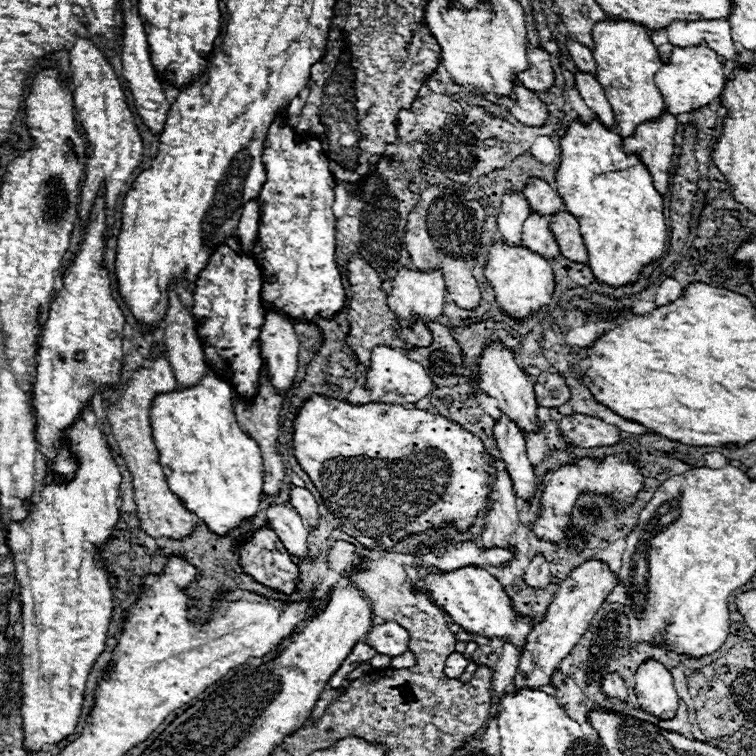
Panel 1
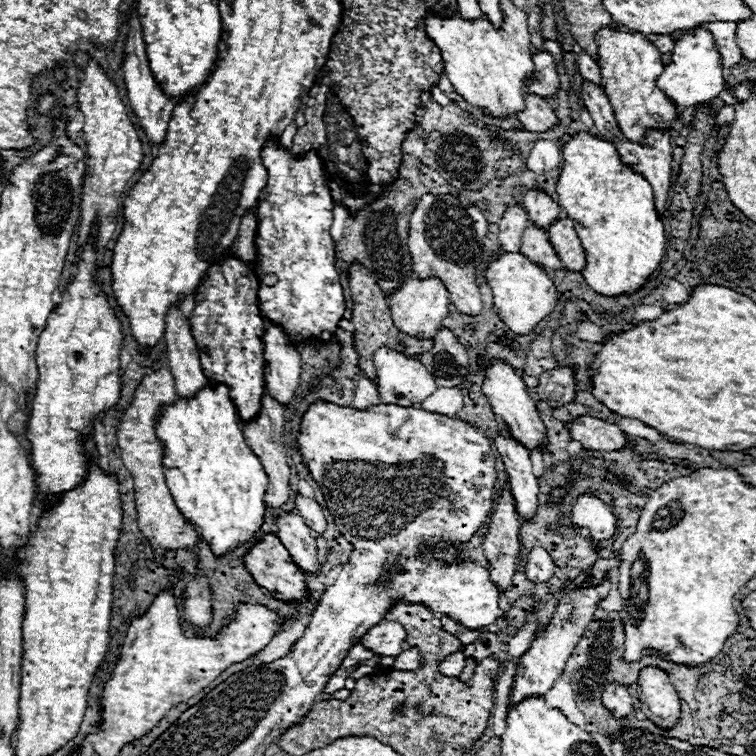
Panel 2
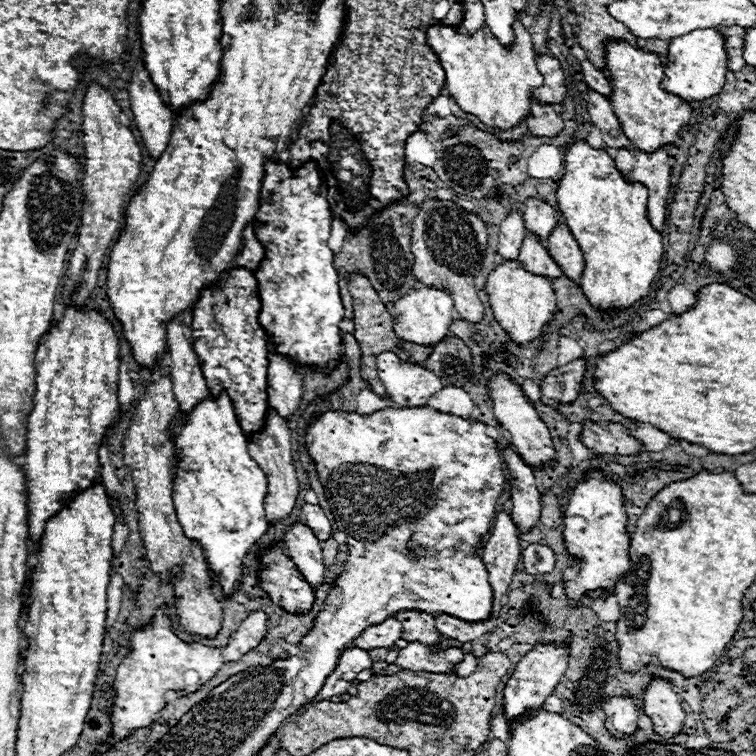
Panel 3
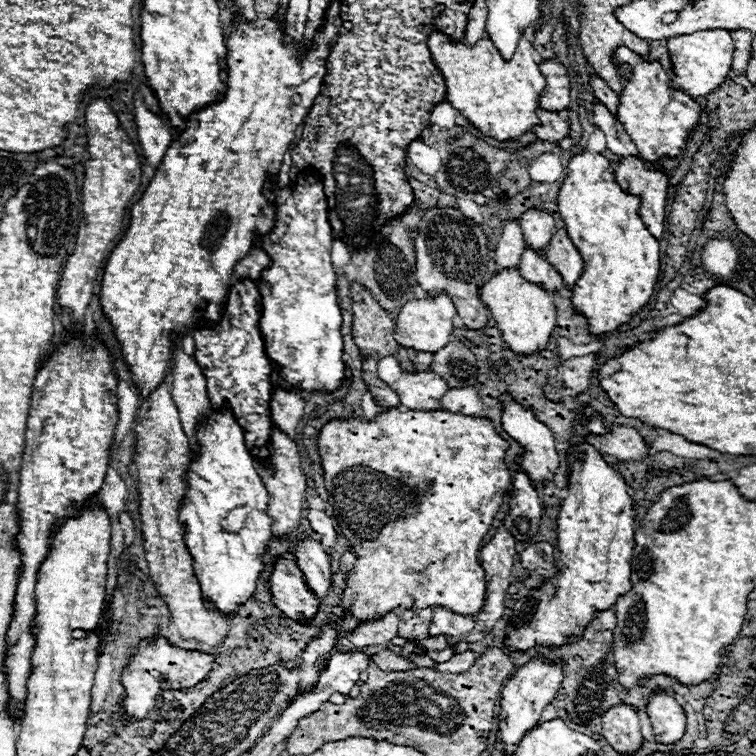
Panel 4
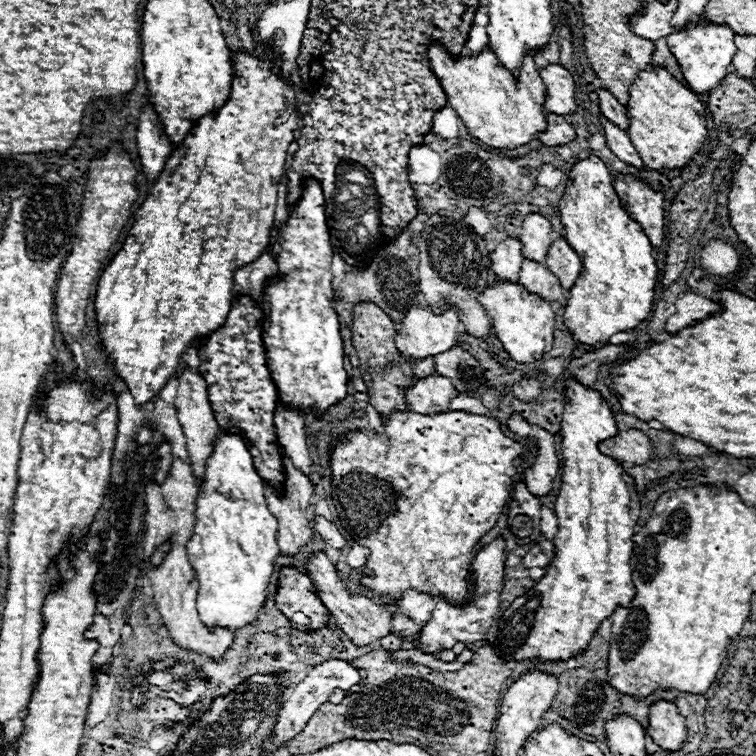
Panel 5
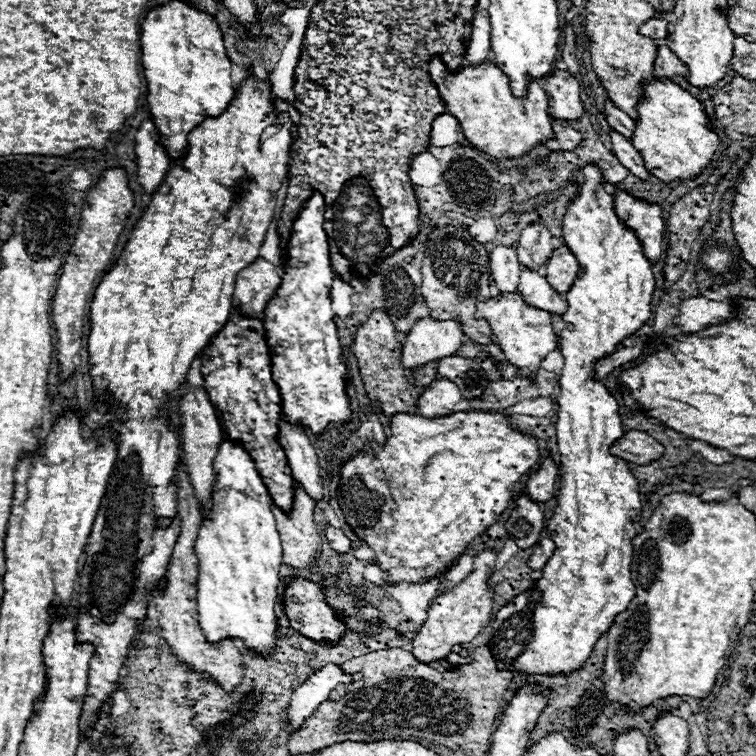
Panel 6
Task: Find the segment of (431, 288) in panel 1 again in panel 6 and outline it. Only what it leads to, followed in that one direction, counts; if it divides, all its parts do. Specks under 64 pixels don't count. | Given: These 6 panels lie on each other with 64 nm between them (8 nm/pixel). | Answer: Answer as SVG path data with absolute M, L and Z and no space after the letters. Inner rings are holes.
M422 318L402 338L402 366L412 370L452 356L460 350L462 340L464 332L454 320L438 322L432 318Z

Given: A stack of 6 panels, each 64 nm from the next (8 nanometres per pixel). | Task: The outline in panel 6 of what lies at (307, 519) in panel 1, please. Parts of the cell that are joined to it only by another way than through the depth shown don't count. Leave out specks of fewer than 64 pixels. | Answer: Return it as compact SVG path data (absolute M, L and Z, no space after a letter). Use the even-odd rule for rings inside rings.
M326 526L324 534L326 534L328 544L330 544L330 546L332 546L336 552L344 554L344 552L348 552L348 550L352 548L352 540L350 540L348 536L344 536L344 532L342 532L342 530L332 528L332 526Z

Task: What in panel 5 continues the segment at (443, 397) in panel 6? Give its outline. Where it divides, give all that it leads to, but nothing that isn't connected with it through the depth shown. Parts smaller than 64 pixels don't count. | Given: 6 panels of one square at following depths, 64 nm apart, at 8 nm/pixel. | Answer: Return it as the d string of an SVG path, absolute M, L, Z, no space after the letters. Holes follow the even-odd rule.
M428 376L418 380L412 388L406 390L406 402L408 406L418 412L418 414L438 414L438 412L448 412L450 402L458 396L456 388L452 382L444 376Z

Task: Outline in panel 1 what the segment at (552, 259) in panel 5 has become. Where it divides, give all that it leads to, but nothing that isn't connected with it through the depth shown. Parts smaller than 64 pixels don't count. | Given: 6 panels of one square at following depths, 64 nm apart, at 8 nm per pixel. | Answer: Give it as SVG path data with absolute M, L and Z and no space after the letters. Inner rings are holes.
M558 212L550 218L550 230L552 234L556 234L560 254L568 258L570 262L582 264L588 260L588 252L586 252L586 246L578 228L580 224L570 212Z

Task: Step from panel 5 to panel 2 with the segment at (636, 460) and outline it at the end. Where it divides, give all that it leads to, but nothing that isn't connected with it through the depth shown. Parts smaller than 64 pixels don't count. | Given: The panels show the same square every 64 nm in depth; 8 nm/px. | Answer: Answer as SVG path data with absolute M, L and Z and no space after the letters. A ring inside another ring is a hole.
M580 416L574 422L568 422L566 428L570 430L570 436L574 440L584 444L586 450L612 452L612 450L624 450L626 444L632 446L632 442L626 440L620 426L608 424L592 416Z

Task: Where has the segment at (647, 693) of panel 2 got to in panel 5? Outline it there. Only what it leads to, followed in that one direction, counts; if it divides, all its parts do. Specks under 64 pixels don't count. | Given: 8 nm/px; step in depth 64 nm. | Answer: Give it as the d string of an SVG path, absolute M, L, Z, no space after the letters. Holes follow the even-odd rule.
M664 700L654 702L650 706L650 728L646 732L662 750L676 752L688 736L686 718L678 714L676 704Z

